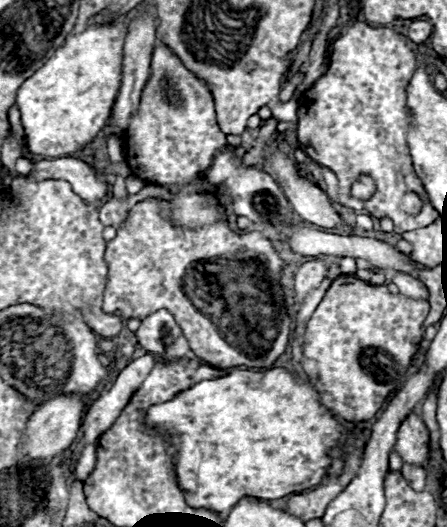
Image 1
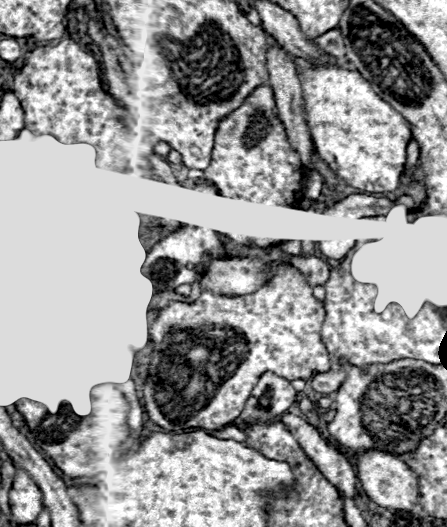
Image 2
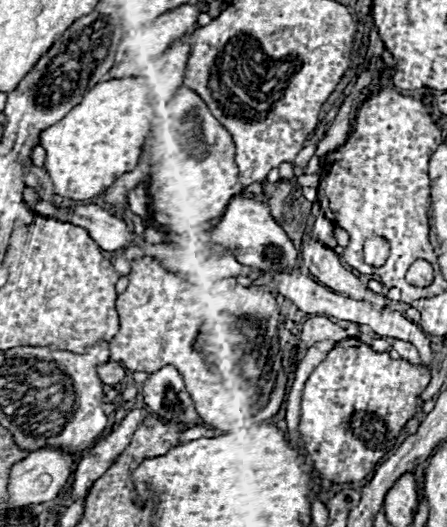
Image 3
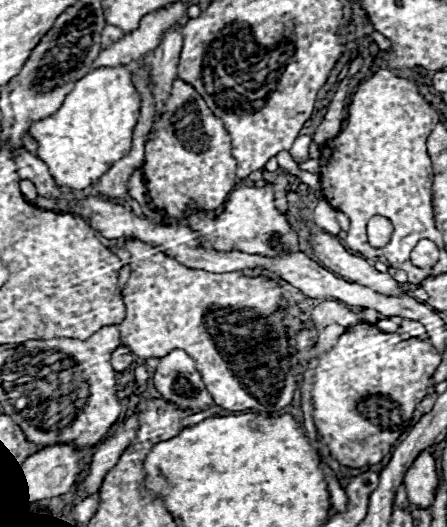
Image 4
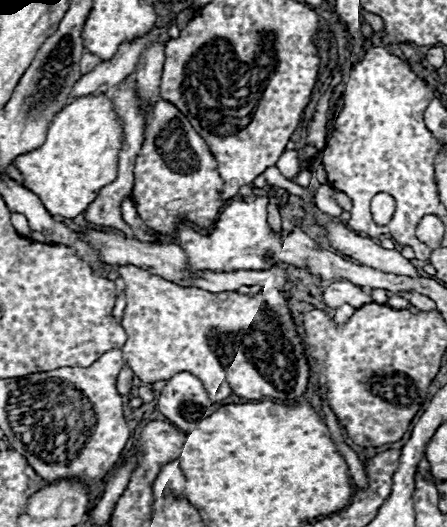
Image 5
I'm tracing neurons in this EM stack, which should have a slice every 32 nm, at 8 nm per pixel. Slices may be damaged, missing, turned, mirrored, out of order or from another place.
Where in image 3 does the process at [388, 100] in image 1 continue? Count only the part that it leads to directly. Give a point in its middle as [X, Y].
[377, 184]

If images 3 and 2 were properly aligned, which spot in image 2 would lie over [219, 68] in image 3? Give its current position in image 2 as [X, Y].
[234, 60]

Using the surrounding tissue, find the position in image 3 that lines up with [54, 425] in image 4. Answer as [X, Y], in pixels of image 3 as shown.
[42, 433]

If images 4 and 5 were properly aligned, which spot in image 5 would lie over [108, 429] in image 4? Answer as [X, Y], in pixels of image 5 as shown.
[116, 456]

